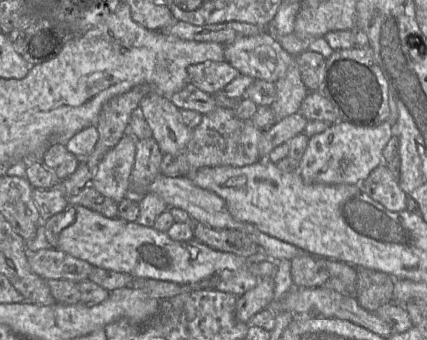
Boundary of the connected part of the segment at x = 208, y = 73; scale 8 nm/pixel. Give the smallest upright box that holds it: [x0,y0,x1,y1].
[187,60,240,95]

